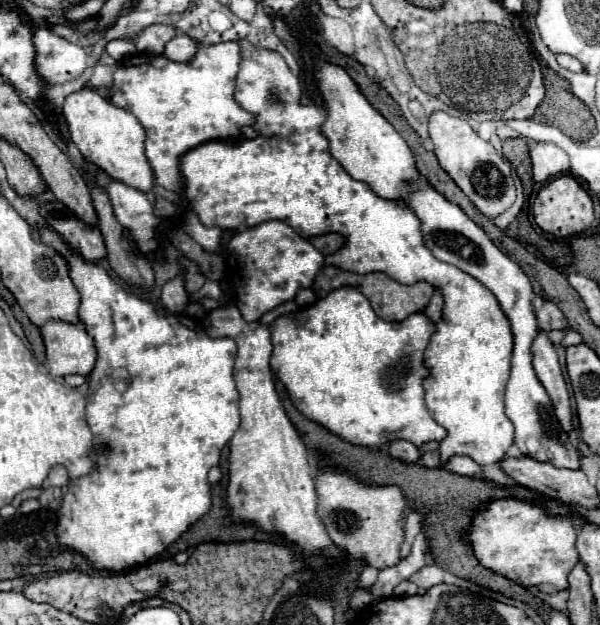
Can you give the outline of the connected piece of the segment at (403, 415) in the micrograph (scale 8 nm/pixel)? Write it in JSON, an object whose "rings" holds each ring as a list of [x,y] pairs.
{"rings":[[[343,286],[317,300],[313,306],[279,316],[271,326],[271,368],[285,384],[293,406],[309,420],[319,422],[351,444],[379,448],[391,440],[409,440],[415,446],[443,440],[445,430],[431,420],[425,408],[421,374],[427,374],[423,352],[429,344],[435,324],[425,314],[411,314],[403,322],[381,320],[369,300],[353,286]]]}

